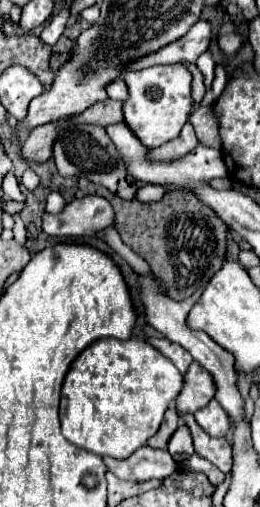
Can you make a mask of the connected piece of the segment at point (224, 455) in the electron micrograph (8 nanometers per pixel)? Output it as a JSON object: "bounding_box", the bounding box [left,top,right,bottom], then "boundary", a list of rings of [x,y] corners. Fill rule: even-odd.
{"bounding_box":[179,414,231,474],"boundary":[[[179,414],[181,422],[189,428],[191,436],[193,436],[193,444],[195,444],[195,452],[209,460],[211,464],[215,464],[221,472],[229,474],[231,470],[231,444],[225,438],[211,438],[207,432],[203,432],[203,428],[195,422],[193,414]]]}

